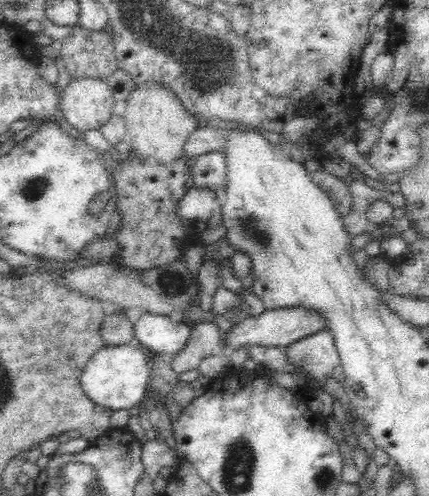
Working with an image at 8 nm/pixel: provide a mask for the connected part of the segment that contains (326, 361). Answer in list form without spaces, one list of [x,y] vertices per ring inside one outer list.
[[[327,330],[311,334],[297,342],[288,344],[285,354],[295,367],[294,374],[310,374],[323,390],[333,368],[341,365],[334,338]]]

